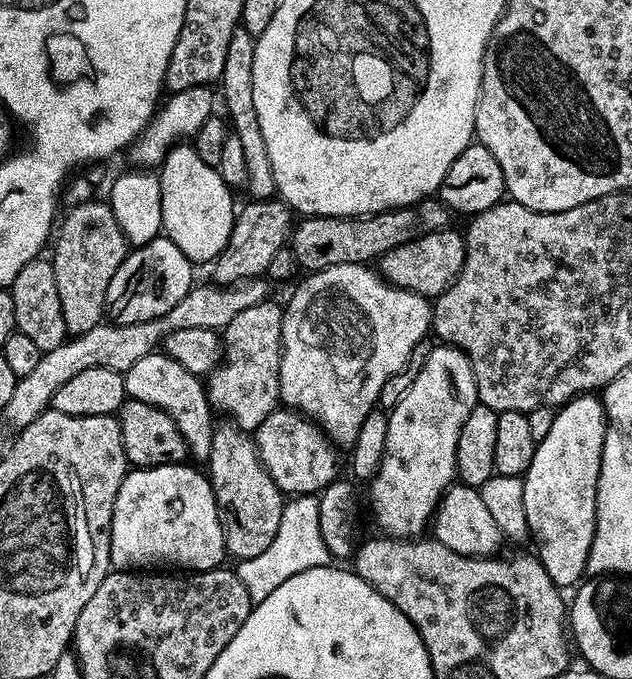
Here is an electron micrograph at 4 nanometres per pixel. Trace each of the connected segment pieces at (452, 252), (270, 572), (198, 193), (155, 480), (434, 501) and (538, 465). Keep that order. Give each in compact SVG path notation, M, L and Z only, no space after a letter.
M446 227L440 232L427 232L402 246L394 246L378 261L378 271L389 284L416 292L420 296L435 298L442 295L458 278L466 258L463 235Z
M314 494L291 497L285 503L278 533L270 546L262 554L239 561L235 565L235 574L242 579L242 584L246 586L254 604L261 602L294 574L312 568L327 567L331 563L331 554L320 532L318 499L319 497Z
M181 142L168 152L158 172L161 182L162 227L163 233L170 239L182 254L186 255L193 265L200 266L215 261L225 248L233 230L236 205L234 206L233 189L221 177L216 168L206 165L199 157L195 145Z
M191 463L167 464L153 468L133 467L116 495L110 517L110 558L116 570L183 570L205 572L225 563L224 527L220 525L212 484L203 471L195 472Z
M451 346L433 347L426 366L422 366L414 386L402 394L398 406L388 412L386 430L386 450L382 454L380 468L370 481L372 487L372 516L381 533L393 538L420 538L436 515L436 508L447 488L451 488L457 479L456 451L458 434L462 434L462 422L466 422L470 410L477 404L474 370L468 361L468 355L460 348Z
M585 394L569 400L557 411L550 434L546 434L544 441L537 443L534 462L530 462L528 471L522 477L528 535L531 543L536 543L535 555L540 564L561 590L575 589L587 573L587 559L590 558L591 543L595 536L596 495L607 429L604 406L599 395Z

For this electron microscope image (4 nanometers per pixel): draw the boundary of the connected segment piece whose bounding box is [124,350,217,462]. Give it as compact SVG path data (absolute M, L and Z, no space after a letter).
M157 350L138 358L138 362L134 362L134 366L130 366L130 370L124 373L124 391L131 399L158 406L158 410L170 414L170 418L174 418L174 426L178 426L186 442L189 457L193 461L207 461L210 446L214 446L217 421L212 420L214 409L208 401L208 390L201 377L190 374L186 366L178 366L174 358L165 356L163 351Z

